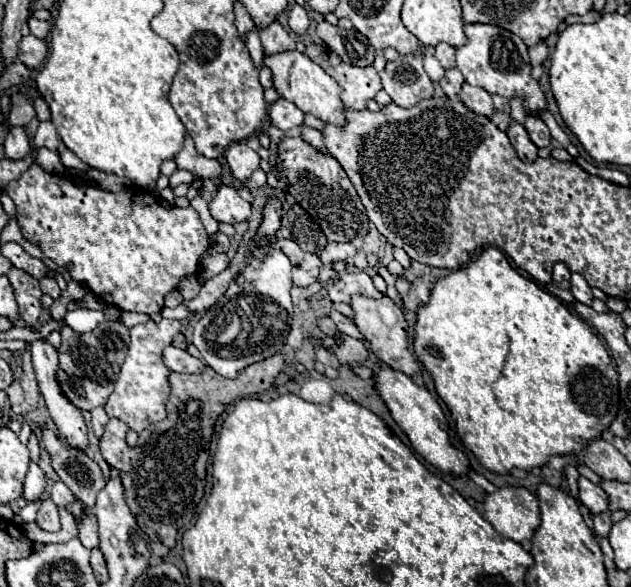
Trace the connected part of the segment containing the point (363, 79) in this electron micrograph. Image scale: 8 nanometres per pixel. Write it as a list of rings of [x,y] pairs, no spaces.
[[[307,45],[307,57],[315,61],[319,67],[323,67],[325,73],[329,73],[341,87],[343,87],[343,103],[349,109],[365,111],[367,101],[373,99],[381,91],[381,79],[379,73],[369,67],[357,67],[343,63],[327,45]]]

